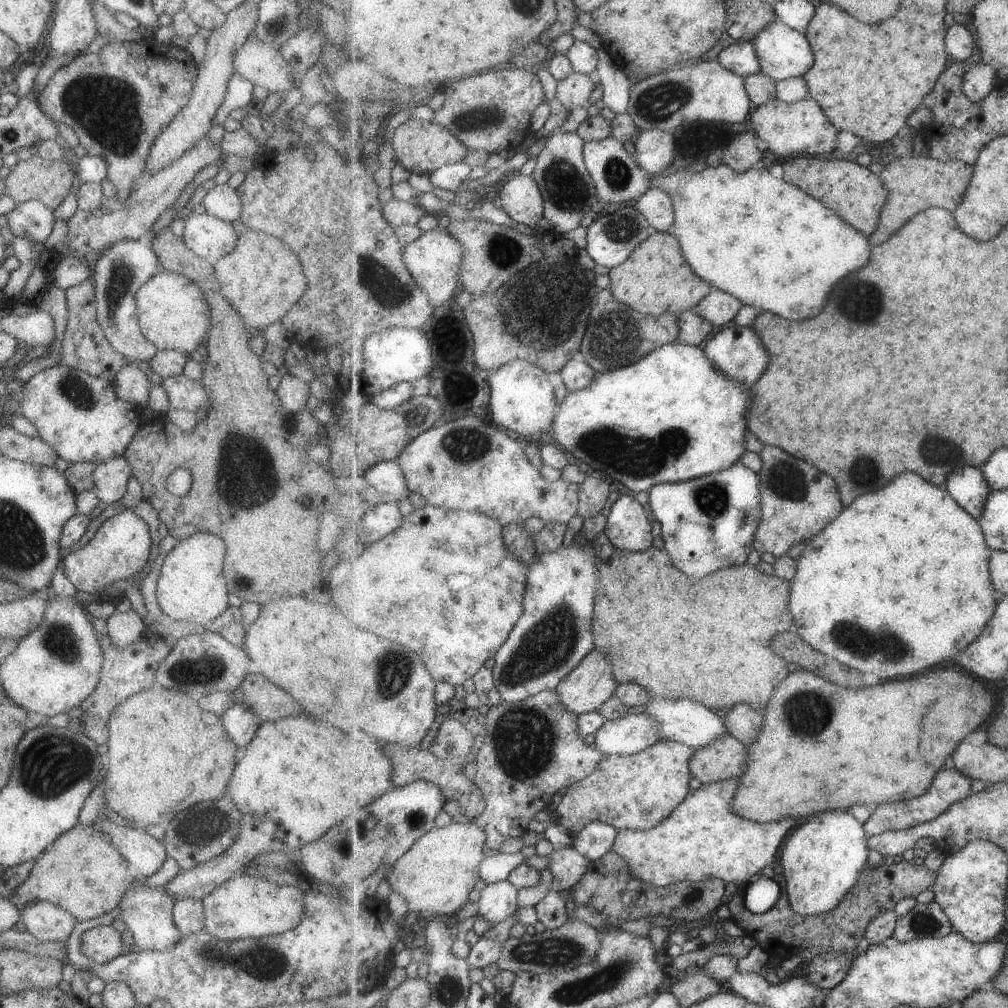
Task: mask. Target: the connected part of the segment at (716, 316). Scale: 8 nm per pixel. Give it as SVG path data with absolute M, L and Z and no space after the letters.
M713 288L712 292L700 304L697 304L697 307L691 308L689 311L705 318L715 327L723 327L727 322L735 321L741 308L743 308L743 304L739 298Z

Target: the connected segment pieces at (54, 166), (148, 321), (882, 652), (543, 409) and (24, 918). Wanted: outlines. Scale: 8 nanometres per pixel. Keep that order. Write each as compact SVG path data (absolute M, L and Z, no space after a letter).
M34 155L27 160L17 161L10 168L9 175L3 180L3 184L4 195L16 204L35 200L53 211L59 207L67 193L74 187L75 179L73 169L65 159L47 161Z
M160 269L159 272L151 276L142 286L139 286L139 289L134 292L133 299L136 307L135 316L140 332L156 351L172 349L189 356L197 348L197 345L203 343L210 324L208 307L204 302L200 289L186 277Z
M903 472L889 486L860 495L855 502L844 509L844 512L822 532L806 542L803 552L798 558L798 570L792 581L792 592L789 600L790 612L794 619L793 631L796 631L812 648L836 659L838 662L855 668L860 672L871 672L879 678L895 678L909 676L931 666L941 664L939 660L955 658L967 644L971 644L979 634L983 633L989 620L993 619L999 595L993 587L990 572L990 557L993 550L986 544L985 536L977 518L969 515L948 492L945 486L927 482L919 474Z
M510 361L492 372L489 383L492 391L493 423L505 430L513 431L522 439L527 439L535 433L549 433L559 405L555 398L555 388L549 382L547 373L526 361Z
M44 901L21 909L20 922L37 943L66 943L76 923L67 912Z

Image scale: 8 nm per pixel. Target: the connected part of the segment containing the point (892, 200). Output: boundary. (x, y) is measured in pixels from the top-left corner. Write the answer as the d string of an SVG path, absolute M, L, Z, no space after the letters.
M907 156L889 163L878 175L890 193L880 215L880 224L875 234L869 236L871 244L883 244L891 238L907 220L915 214L932 207L942 207L955 211L963 201L969 182L974 174L974 166L961 160L941 161L925 156Z

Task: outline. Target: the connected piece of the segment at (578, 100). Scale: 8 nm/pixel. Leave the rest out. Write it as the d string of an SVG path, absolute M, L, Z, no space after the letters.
M574 71L563 81L557 82L555 99L567 110L577 106L587 106L587 98L591 96L596 82L592 76Z

